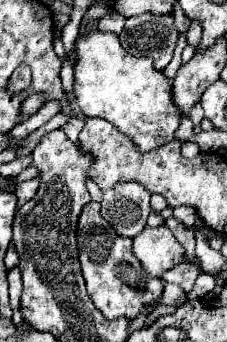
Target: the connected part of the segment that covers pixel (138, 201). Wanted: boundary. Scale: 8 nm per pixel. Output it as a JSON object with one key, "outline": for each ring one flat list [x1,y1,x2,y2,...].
{"outline":[[119,183,103,191,101,217,123,237,139,235,145,229,149,213,149,193,139,183]]}

